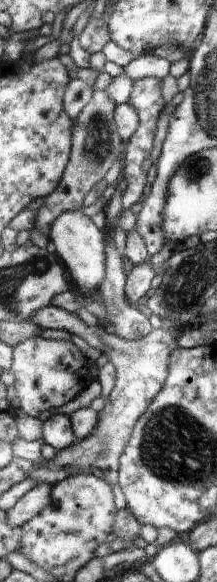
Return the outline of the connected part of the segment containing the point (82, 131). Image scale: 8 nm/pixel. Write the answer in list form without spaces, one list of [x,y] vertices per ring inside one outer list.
[[[96,87],[91,94],[91,100],[85,104],[81,110],[75,127],[72,129],[72,154],[68,166],[65,168],[63,179],[60,186],[49,196],[45,196],[42,205],[35,210],[32,227],[29,232],[39,231],[41,234],[49,236],[53,222],[63,214],[71,210],[81,210],[81,202],[85,194],[105,176],[109,166],[119,160],[119,156],[125,152],[125,144],[117,134],[115,123],[113,122],[113,110],[115,104],[109,100],[107,92]]]

